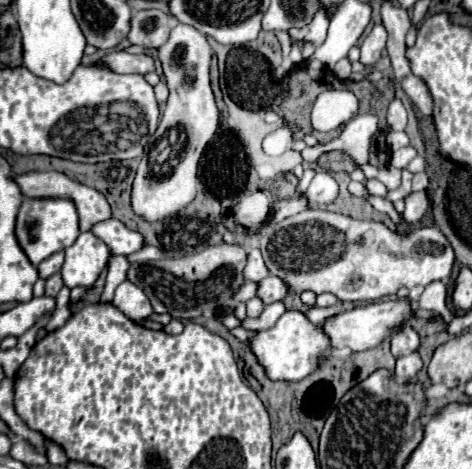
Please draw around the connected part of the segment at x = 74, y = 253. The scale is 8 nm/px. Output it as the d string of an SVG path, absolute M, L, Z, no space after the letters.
M84 232L66 250L66 262L60 270L62 280L68 288L92 286L100 272L106 268L110 258L108 246L92 232Z

